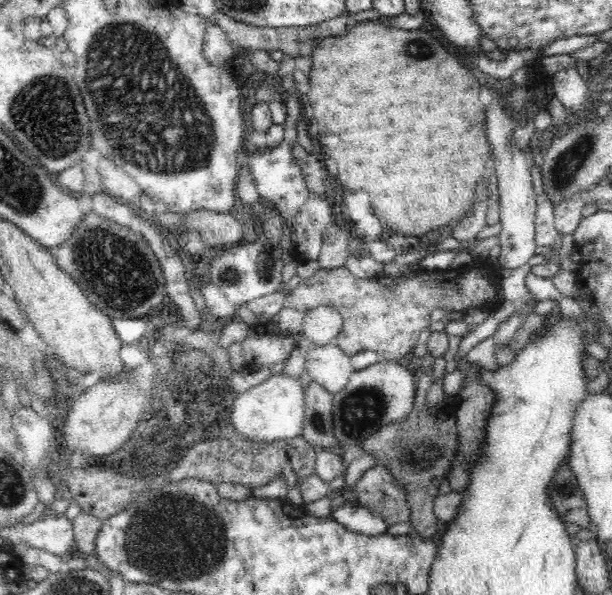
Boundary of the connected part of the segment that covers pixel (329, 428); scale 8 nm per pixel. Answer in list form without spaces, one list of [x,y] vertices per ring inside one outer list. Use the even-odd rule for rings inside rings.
[[[313,381],[305,389],[301,436],[318,450],[330,449],[340,444],[334,435],[332,400],[333,394],[319,383]]]

